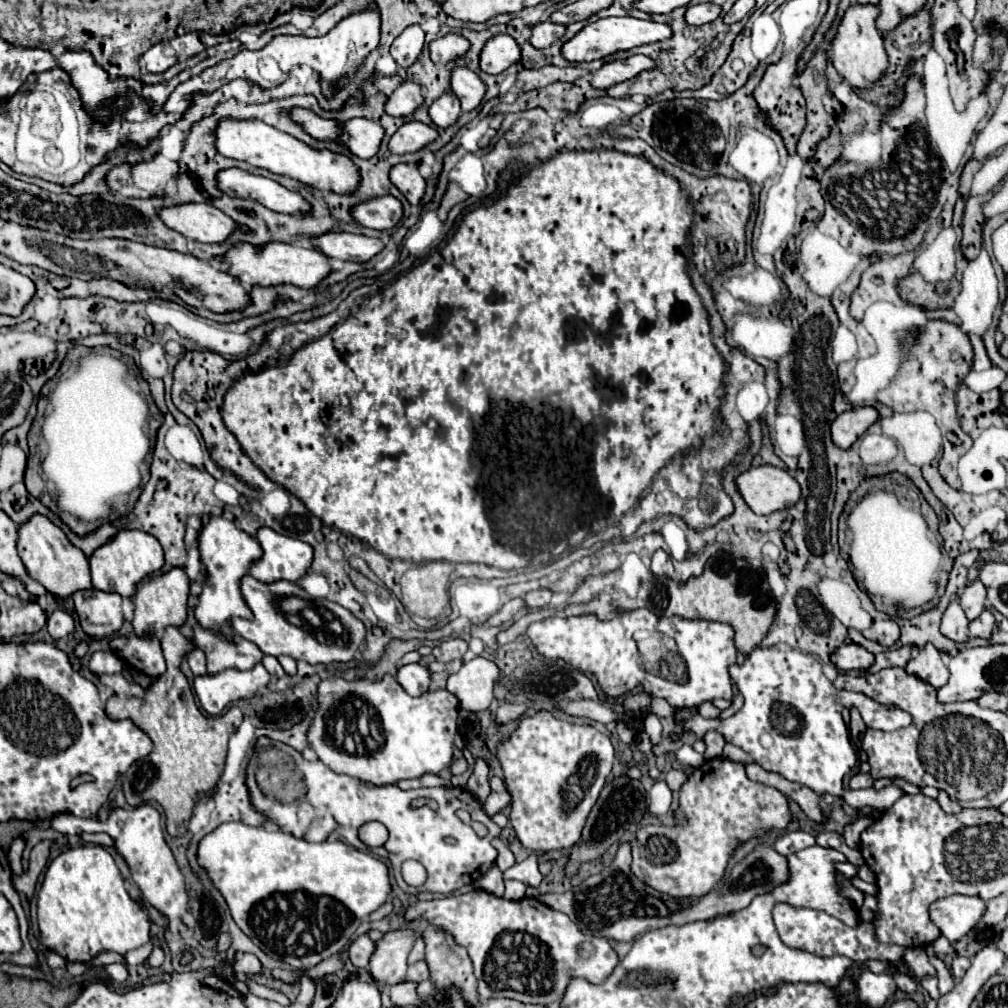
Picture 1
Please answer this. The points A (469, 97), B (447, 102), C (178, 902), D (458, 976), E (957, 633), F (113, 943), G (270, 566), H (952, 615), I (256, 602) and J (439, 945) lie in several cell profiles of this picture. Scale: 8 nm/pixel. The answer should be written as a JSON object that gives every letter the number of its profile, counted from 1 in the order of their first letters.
{"A":1,"B":2,"C":3,"D":4,"E":5,"F":6,"G":7,"H":5,"I":8,"J":4}

